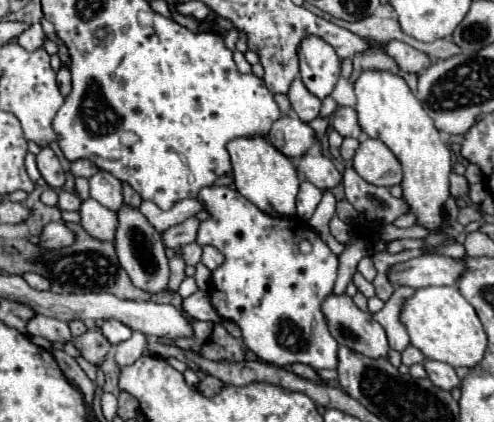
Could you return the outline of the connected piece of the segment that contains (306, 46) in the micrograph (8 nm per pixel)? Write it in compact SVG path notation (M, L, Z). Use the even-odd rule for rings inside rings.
M308 35L298 45L298 57L306 89L318 99L328 97L340 77L340 57L334 47L316 35Z

